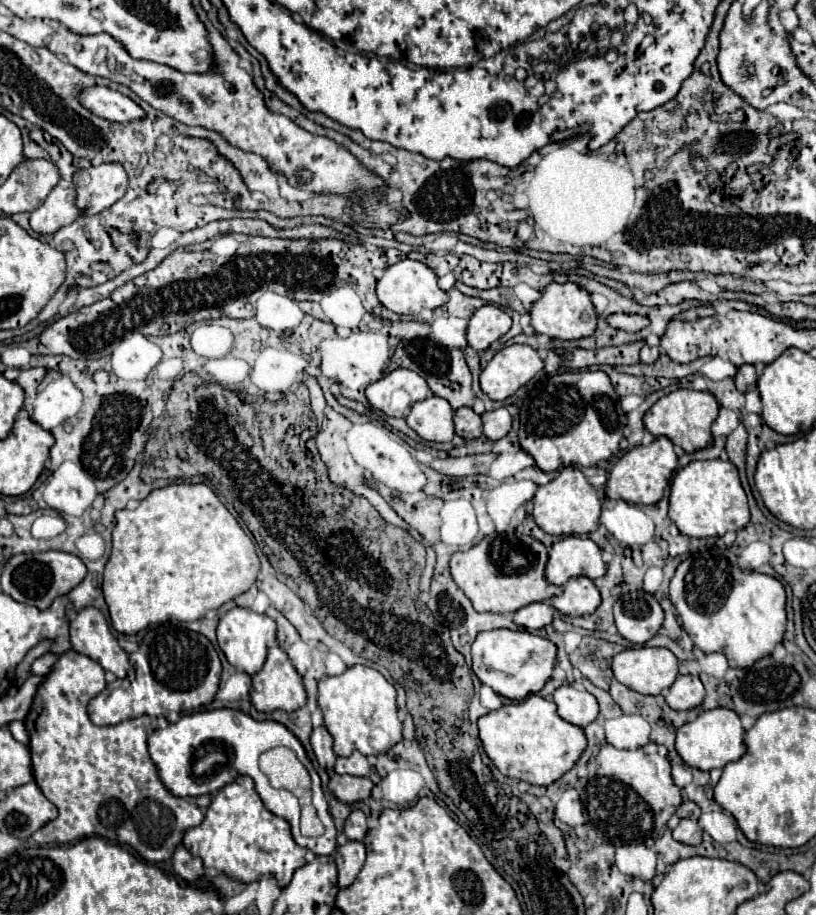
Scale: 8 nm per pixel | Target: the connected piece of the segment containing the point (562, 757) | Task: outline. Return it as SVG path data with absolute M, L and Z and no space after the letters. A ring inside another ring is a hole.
M538 694L520 702L502 706L478 720L482 748L492 764L508 778L526 780L534 786L548 786L560 780L586 750L582 728L562 720L556 714L556 704Z

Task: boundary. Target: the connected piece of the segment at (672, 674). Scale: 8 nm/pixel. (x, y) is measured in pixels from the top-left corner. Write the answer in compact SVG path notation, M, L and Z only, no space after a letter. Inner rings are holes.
M628 648L612 660L618 682L644 696L670 688L678 676L678 660L668 648Z

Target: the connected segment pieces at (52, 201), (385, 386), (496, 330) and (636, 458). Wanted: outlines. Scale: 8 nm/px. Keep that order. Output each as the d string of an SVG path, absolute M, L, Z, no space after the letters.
M58 184L44 204L30 214L30 226L38 234L54 234L56 230L72 224L78 216L80 210L76 210L76 190L74 186Z
M398 368L366 388L366 398L372 408L386 416L406 418L412 404L428 398L428 384L416 372Z
M482 306L476 310L476 314L470 318L470 326L466 332L470 348L476 352L490 348L496 340L500 340L510 330L512 318L498 306Z
M664 436L654 438L650 446L636 446L628 450L610 470L608 484L606 484L606 496L610 500L624 500L630 504L656 504L664 496L664 490L670 482L670 476L676 464L678 464L678 458L674 454L674 446Z

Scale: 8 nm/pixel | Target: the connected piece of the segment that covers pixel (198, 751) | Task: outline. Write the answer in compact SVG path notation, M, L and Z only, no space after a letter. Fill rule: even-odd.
M208 710L208 712L194 712L182 716L176 724L170 724L164 730L154 730L154 734L148 738L148 754L152 762L156 764L158 778L166 786L166 790L172 796L178 798L198 798L202 794L214 794L222 786L230 784L236 776L250 776L254 780L254 788L264 802L264 806L290 822L292 836L296 844L312 850L316 856L332 856L338 848L336 844L336 828L332 822L332 816L328 812L328 802L324 798L324 792L320 788L320 778L314 772L302 744L298 738L278 722L256 722L248 714L240 710ZM286 746L296 752L298 760L310 770L312 776L312 806L316 808L318 818L322 820L326 832L318 838L306 838L300 834L300 802L298 798L288 790L276 790L270 786L268 778L258 770L258 758L264 750Z

